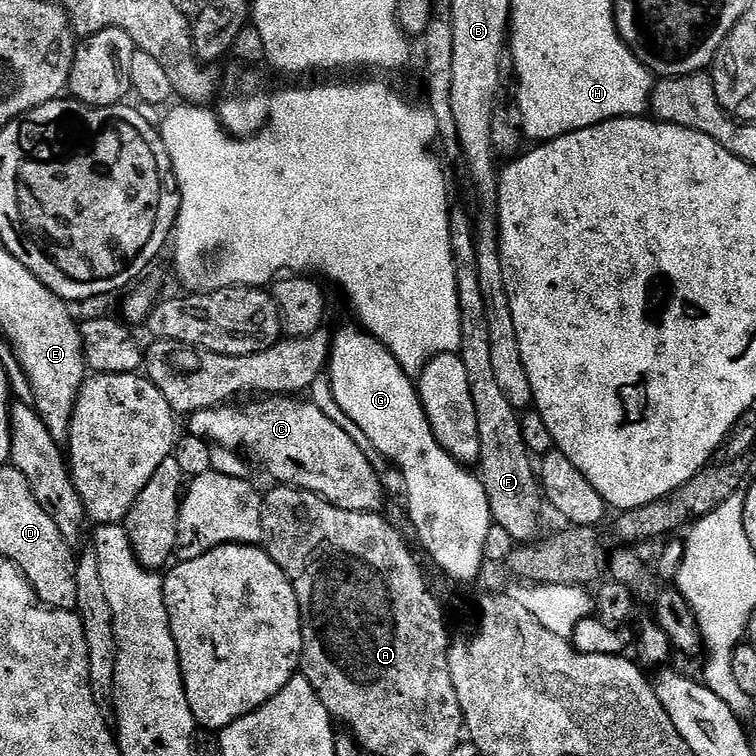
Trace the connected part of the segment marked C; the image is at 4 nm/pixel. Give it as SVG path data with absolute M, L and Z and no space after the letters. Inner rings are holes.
M304 398L257 400L260 400L257 404L244 404L241 408L221 406L191 413L187 417L187 435L202 436L213 445L239 450L257 465L264 464L265 470L276 479L273 481L304 488L342 510L380 512L383 509L384 484L367 456L369 453L342 426L330 422L316 404Z

